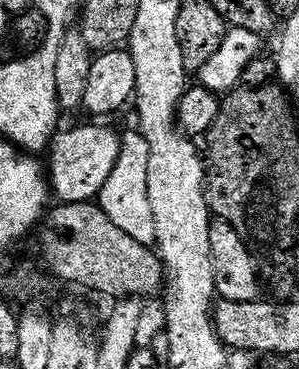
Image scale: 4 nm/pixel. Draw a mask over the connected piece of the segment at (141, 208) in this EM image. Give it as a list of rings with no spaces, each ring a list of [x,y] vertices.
[[[140,132],[134,134],[122,134],[121,150],[116,166],[112,169],[112,174],[104,184],[96,199],[97,205],[102,207],[102,211],[120,228],[123,232],[128,232],[132,240],[140,240],[140,244],[153,247],[157,243],[156,224],[152,216],[152,204],[148,200],[148,144]]]

